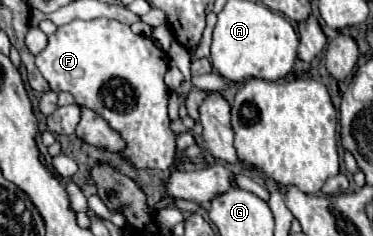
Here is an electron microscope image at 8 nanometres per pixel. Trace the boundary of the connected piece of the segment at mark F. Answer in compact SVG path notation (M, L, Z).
M95 18L89 22L73 20L65 26L59 26L57 32L49 36L47 48L41 54L37 54L37 68L49 82L51 90L71 92L79 106L97 112L111 124L113 130L117 130L125 138L127 142L125 156L129 164L133 164L135 168L167 170L175 162L177 156L175 134L169 128L169 116L167 116L169 88L163 82L163 76L169 68L167 54L159 50L151 38L133 34L131 28L119 20L109 20L109 18Z

